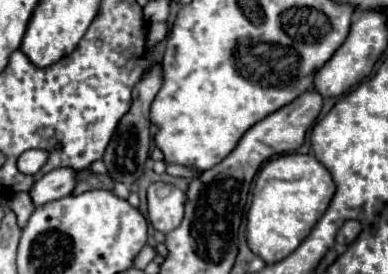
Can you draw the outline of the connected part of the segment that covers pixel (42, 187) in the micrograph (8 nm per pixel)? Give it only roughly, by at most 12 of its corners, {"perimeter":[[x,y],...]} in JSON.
{"perimeter":[[75,170],[43,174],[29,190],[31,202],[43,206],[75,188]]}

